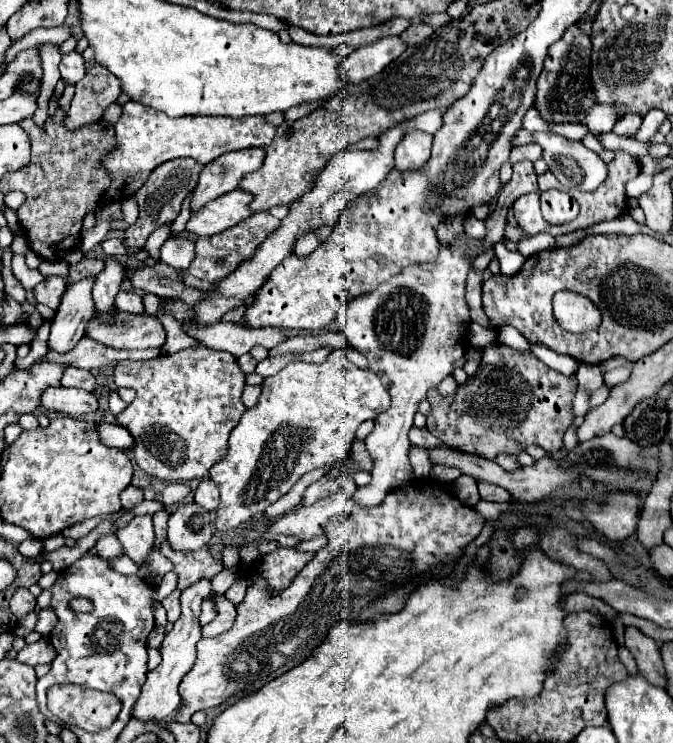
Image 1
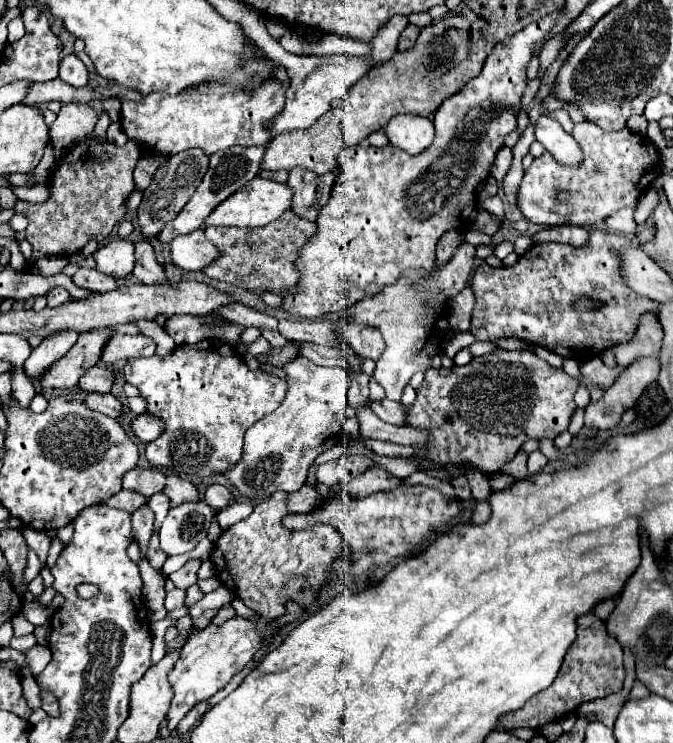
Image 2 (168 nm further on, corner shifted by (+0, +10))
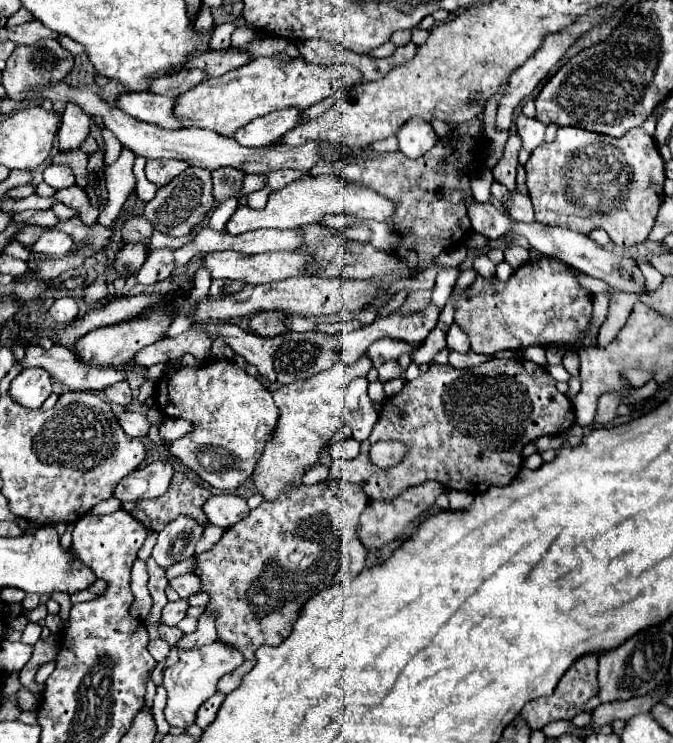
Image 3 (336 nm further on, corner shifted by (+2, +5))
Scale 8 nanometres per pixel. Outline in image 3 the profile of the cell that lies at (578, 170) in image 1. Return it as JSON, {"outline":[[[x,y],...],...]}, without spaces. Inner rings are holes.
{"outline":[[[525,115],[517,117],[517,131],[523,139],[523,149],[527,149],[529,153],[545,143],[545,129],[547,127],[537,119],[529,119]]]}

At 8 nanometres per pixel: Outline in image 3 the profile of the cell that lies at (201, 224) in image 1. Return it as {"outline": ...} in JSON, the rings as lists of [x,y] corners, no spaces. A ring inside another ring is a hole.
{"outline":[[[323,175],[323,177],[305,177],[285,185],[279,191],[271,191],[267,205],[263,209],[253,209],[249,205],[239,205],[235,213],[227,221],[227,231],[231,235],[239,235],[253,229],[297,229],[301,225],[321,221],[323,215],[351,215],[359,219],[373,219],[373,221],[387,221],[395,211],[395,205],[377,195],[373,189],[347,183],[343,177],[337,175]]]}

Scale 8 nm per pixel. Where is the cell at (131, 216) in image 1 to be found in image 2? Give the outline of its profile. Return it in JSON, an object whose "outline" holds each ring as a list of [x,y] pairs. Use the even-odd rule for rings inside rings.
{"outline":[[[147,152],[139,158],[137,162],[137,168],[135,168],[135,184],[137,184],[137,190],[145,190],[153,176],[155,176],[155,170],[159,166],[163,166],[163,162],[167,160],[167,156],[157,156],[153,152]]]}

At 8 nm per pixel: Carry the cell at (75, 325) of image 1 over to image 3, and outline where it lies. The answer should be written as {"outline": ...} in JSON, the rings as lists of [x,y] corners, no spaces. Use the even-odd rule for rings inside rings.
{"outline":[[[23,369],[9,387],[9,395],[13,401],[29,407],[39,409],[43,401],[51,395],[51,375],[45,369]]]}

